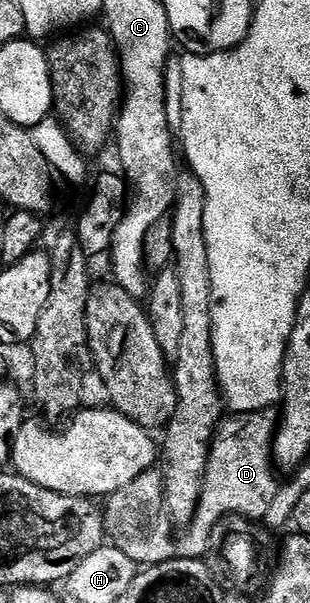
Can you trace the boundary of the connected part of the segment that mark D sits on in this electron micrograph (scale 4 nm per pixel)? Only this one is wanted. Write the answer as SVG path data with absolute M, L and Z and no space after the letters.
M267 410L264 412L235 412L233 414L227 415L218 424L218 429L214 431L214 439L210 442L210 457L206 462L206 472L204 479L204 487L202 489L201 499L198 501L198 511L194 515L194 520L192 523L192 530L198 535L198 540L182 540L177 544L164 529L161 528L162 520L164 524L164 509L162 507L162 478L157 471L149 470L137 476L132 482L128 482L126 486L120 486L120 490L116 490L112 495L105 497L104 507L101 509L102 513L102 526L104 529L104 536L107 541L116 549L124 550L124 554L128 554L128 558L132 558L135 565L138 566L149 566L151 564L162 564L165 560L173 560L175 558L181 557L184 560L196 560L205 557L205 552L209 550L210 544L210 531L217 526L218 523L225 521L227 518L231 517L242 517L245 520L251 522L261 522L264 518L264 514L268 514L268 506L272 506L272 498L276 498L278 489L280 487L280 480L274 477L274 472L276 473L276 419L274 420L275 413L273 411Z

